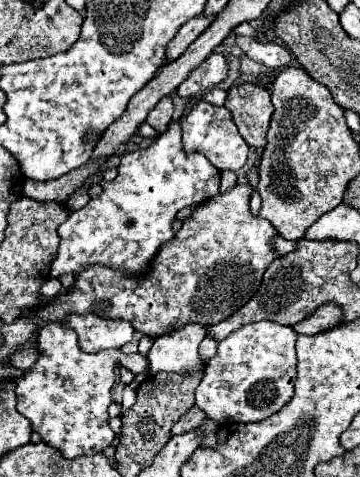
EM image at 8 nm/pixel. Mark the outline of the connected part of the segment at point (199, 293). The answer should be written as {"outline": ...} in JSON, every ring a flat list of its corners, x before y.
{"outline":[[234,185,226,193,208,199,206,203,198,205,190,217,182,221,182,229,174,235,170,243,166,243,160,253,156,255,154,269,148,277,126,277,114,269,108,267,88,267,82,271,82,275,76,277,74,289,62,293,52,301,52,305,38,309,38,315,46,321,60,321,68,311,70,313,84,313,90,311,94,303,110,301,112,307,106,311,106,317,112,319,126,319,132,323,136,331,148,337,162,337,170,331,176,331,188,323,198,323,204,327,212,327,224,319,228,319,232,313,236,313,260,287,262,275,266,267,276,259,274,249,274,237,278,231,262,217,252,215,250,211,250,197,252,197,252,185]]}

